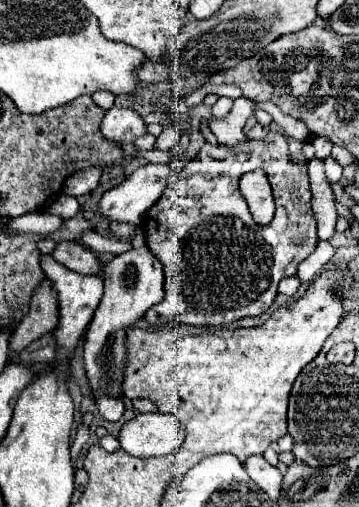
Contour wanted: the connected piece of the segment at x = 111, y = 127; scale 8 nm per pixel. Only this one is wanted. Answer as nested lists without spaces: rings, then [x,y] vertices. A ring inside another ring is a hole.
[[[110,108],[102,120],[102,134],[116,140],[118,144],[134,142],[146,134],[146,124],[132,108]]]

